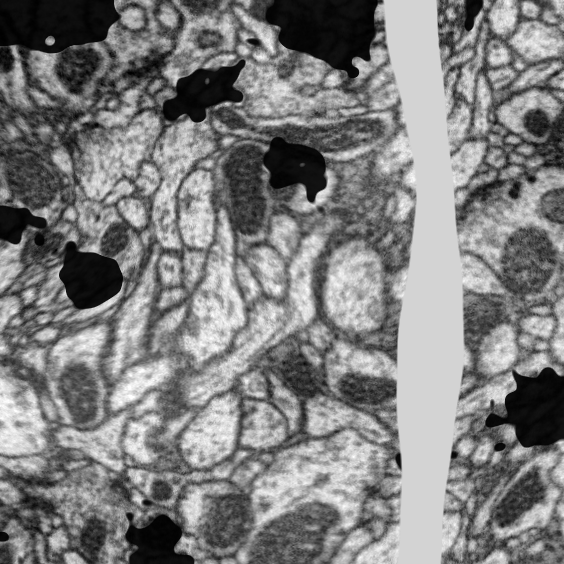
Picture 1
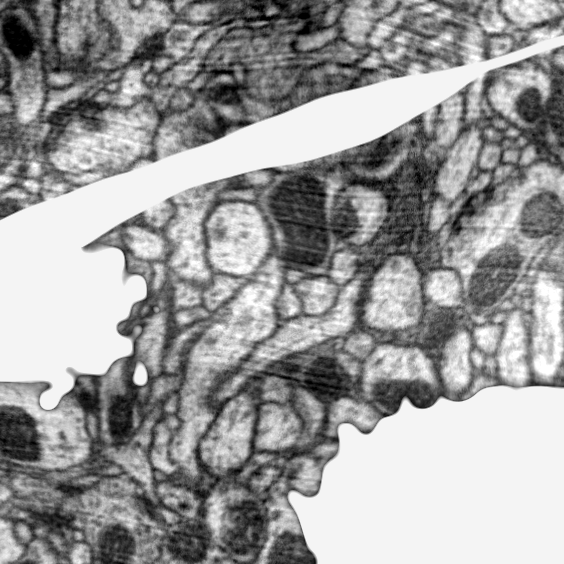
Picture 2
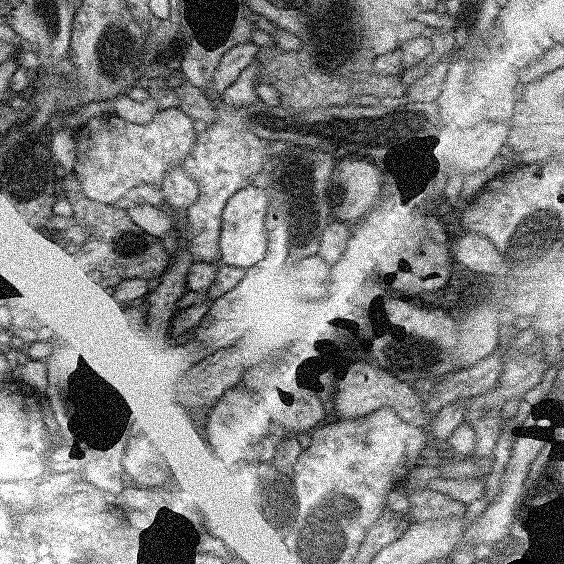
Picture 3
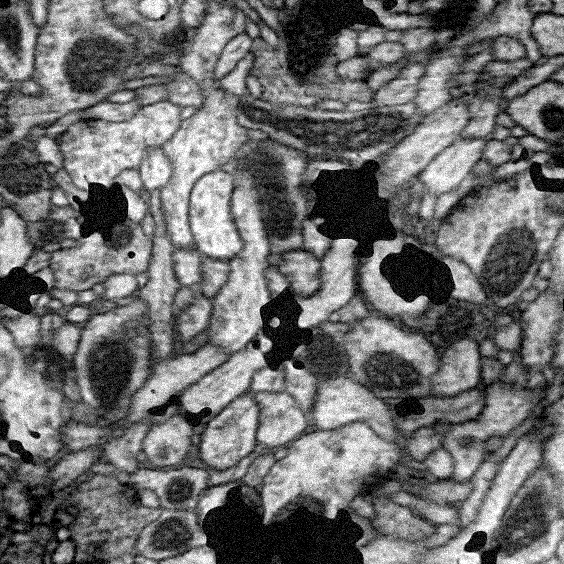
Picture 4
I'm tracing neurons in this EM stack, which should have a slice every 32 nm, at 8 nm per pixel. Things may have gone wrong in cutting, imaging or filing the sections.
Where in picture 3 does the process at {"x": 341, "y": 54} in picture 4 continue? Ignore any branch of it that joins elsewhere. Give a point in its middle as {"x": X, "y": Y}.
{"x": 387, "y": 40}

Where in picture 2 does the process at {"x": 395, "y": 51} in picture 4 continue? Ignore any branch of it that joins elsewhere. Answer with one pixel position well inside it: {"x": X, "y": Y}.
{"x": 369, "y": 0}

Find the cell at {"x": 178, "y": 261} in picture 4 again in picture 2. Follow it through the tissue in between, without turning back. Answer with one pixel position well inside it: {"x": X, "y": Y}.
{"x": 184, "y": 297}

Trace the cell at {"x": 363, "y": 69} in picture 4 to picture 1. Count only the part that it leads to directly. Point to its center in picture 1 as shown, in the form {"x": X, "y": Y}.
{"x": 337, "y": 78}

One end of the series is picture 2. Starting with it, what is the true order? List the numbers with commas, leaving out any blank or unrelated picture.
2, 1, 3, 4

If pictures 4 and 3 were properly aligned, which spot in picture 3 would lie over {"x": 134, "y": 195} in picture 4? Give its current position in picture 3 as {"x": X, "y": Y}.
{"x": 155, "y": 210}

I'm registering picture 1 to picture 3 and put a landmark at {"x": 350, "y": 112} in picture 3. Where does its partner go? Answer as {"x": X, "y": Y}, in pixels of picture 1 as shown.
{"x": 304, "y": 119}

